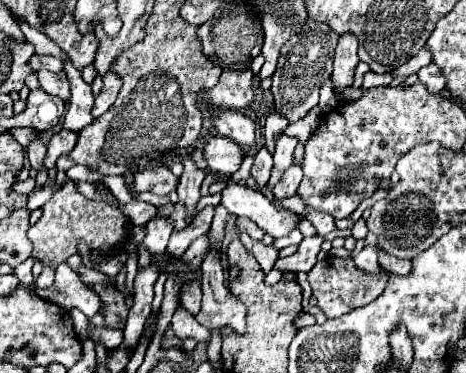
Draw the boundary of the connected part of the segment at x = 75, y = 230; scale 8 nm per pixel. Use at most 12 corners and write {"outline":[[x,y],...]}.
{"outline":[[68,179],[28,229],[34,259],[130,239],[118,203],[88,199]]}

